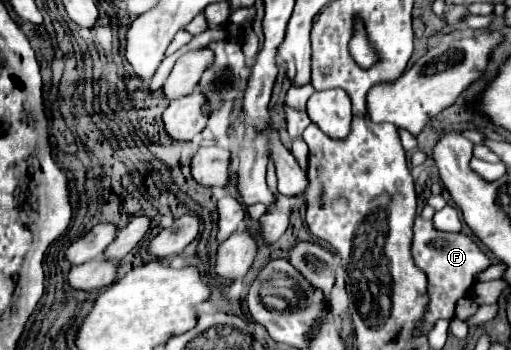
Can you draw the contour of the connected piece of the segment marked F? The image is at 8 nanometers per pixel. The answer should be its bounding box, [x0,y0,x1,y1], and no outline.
[412,217,492,333]

